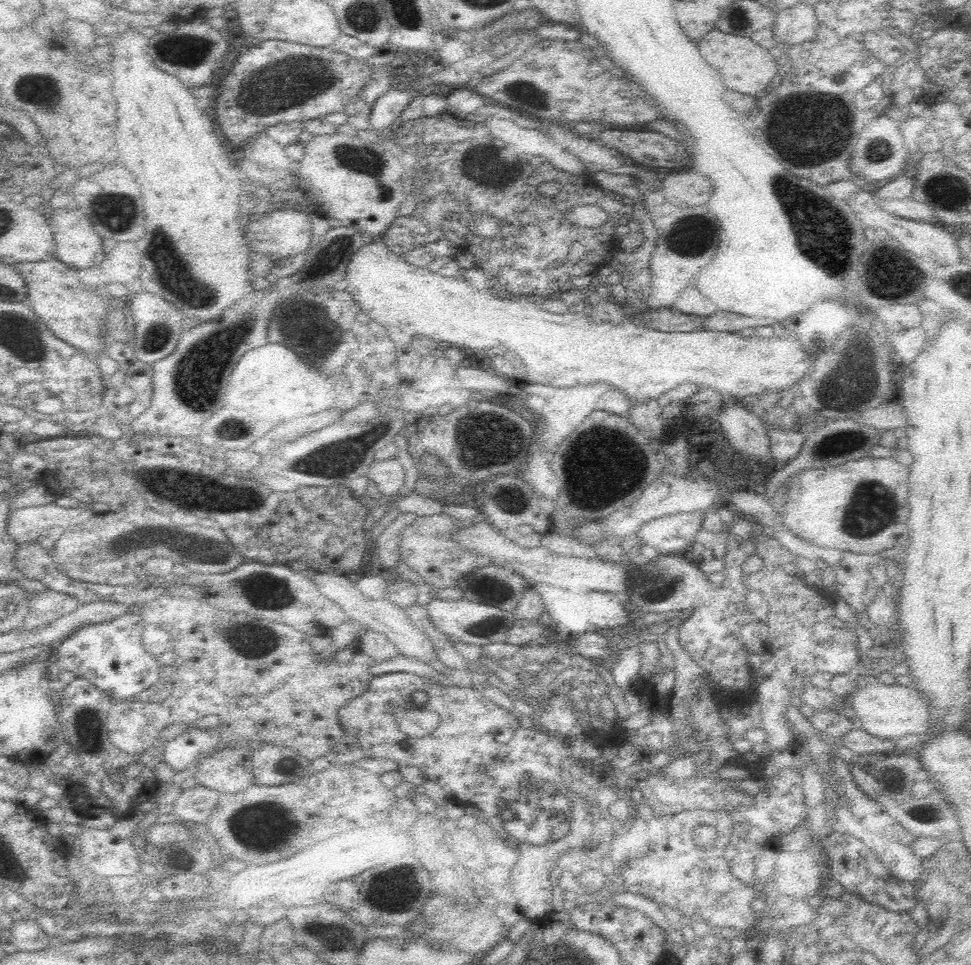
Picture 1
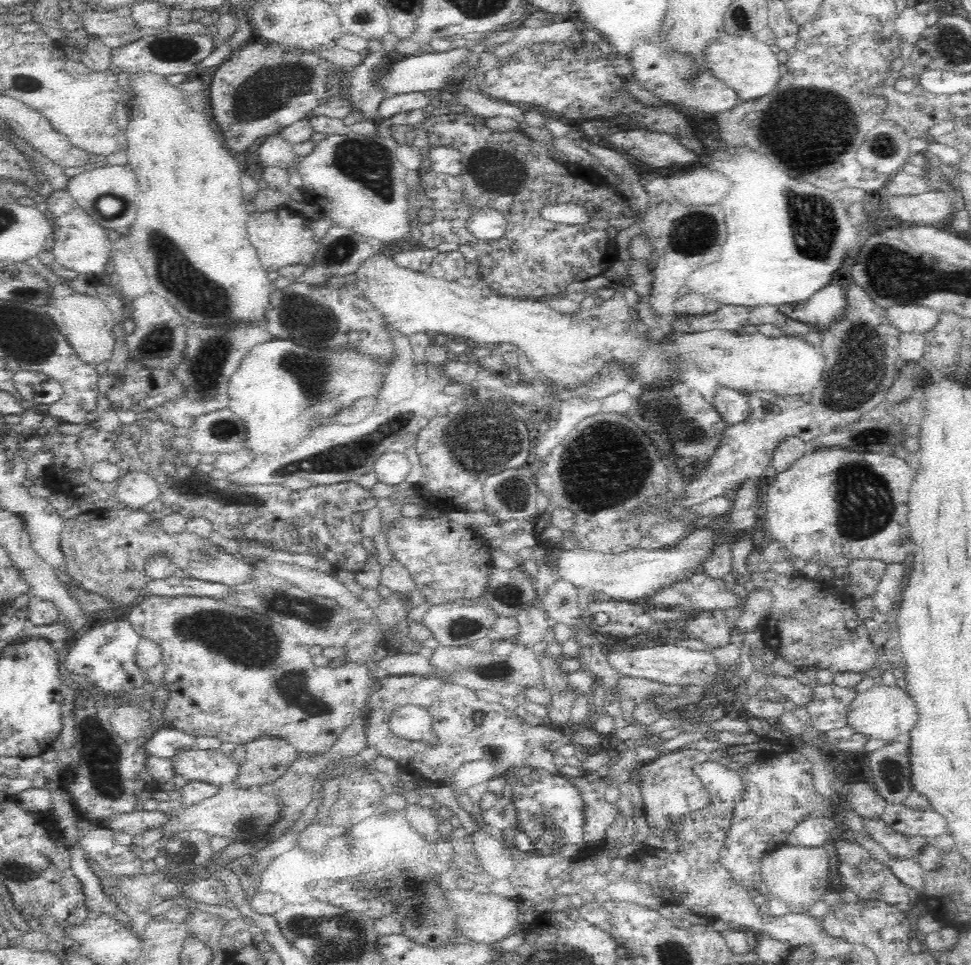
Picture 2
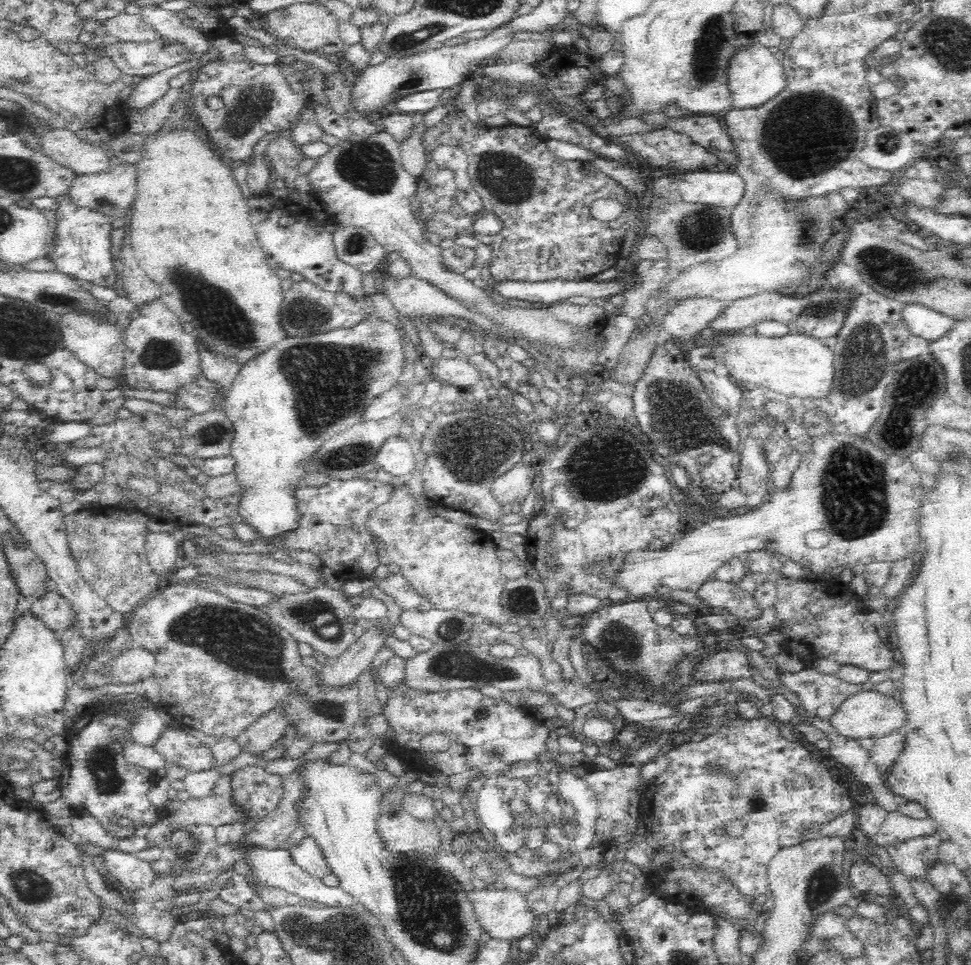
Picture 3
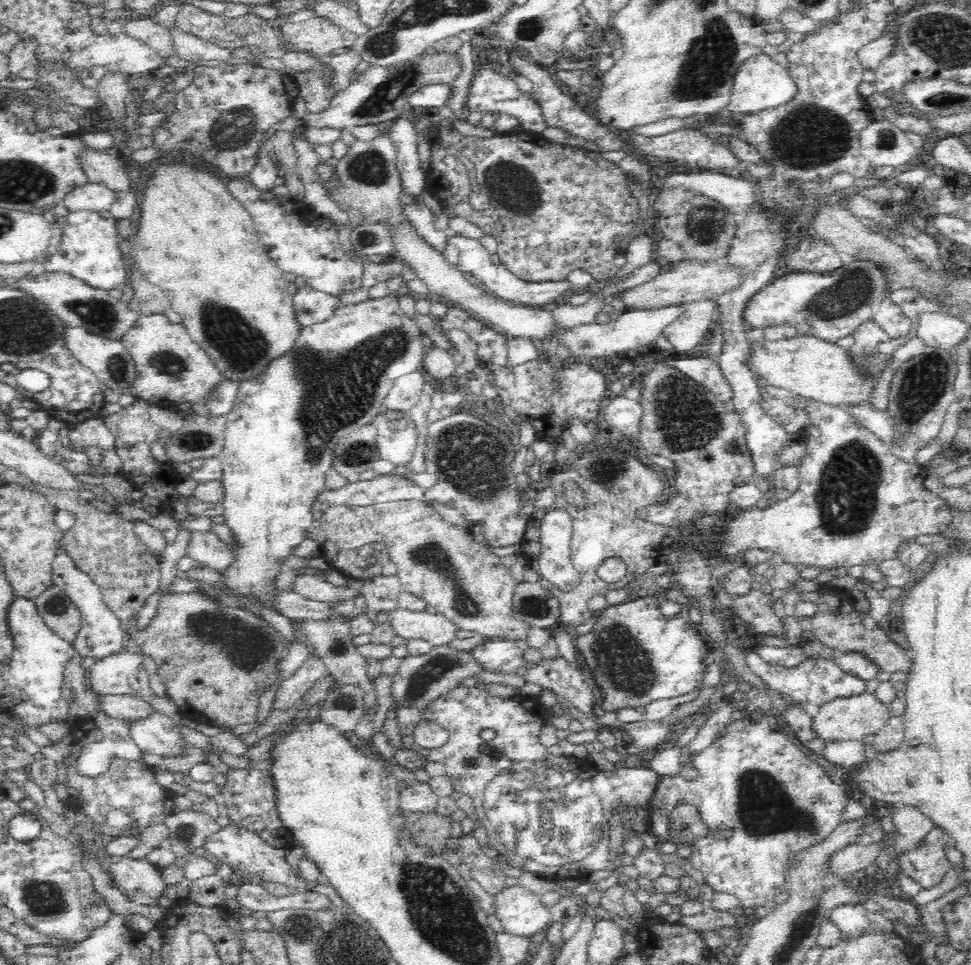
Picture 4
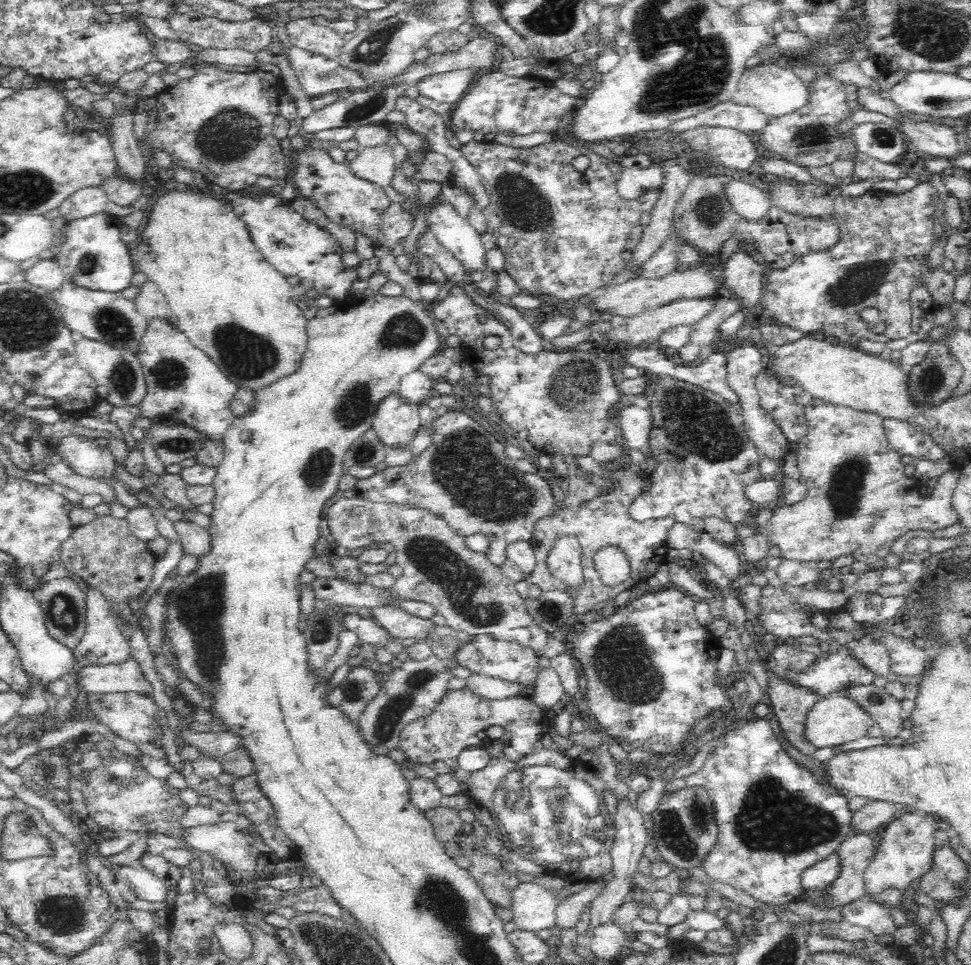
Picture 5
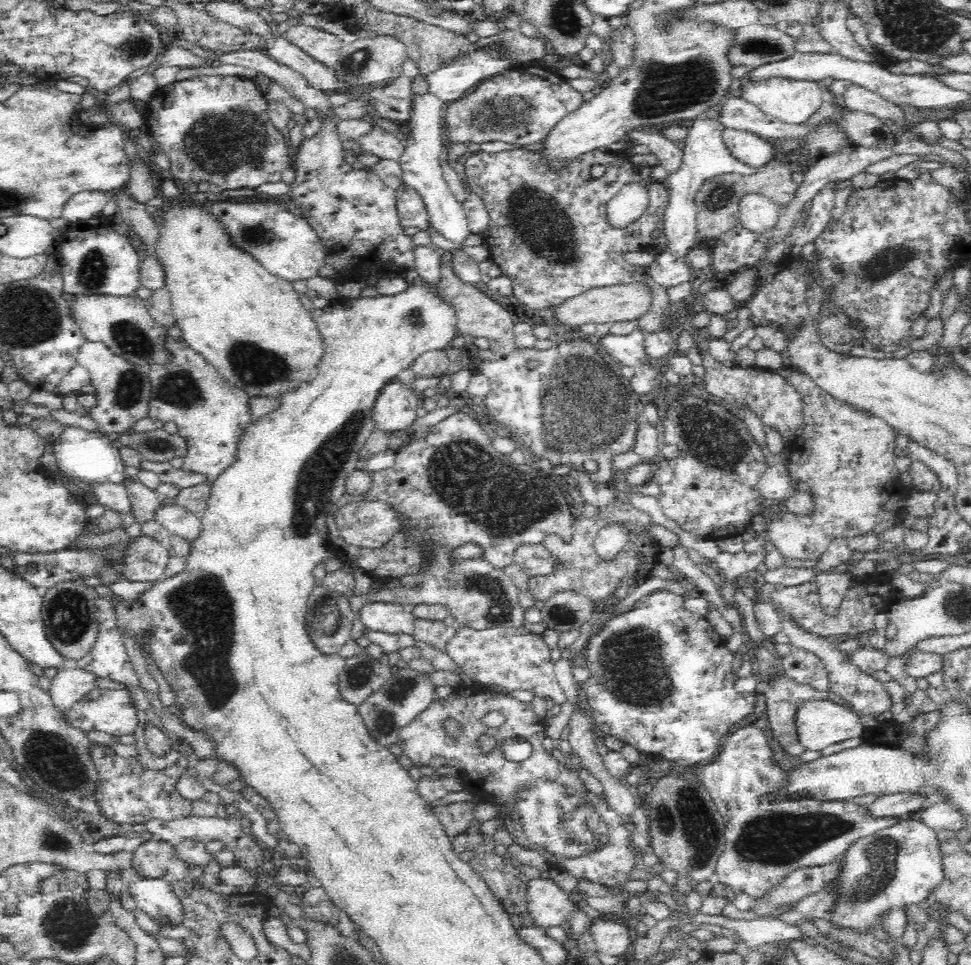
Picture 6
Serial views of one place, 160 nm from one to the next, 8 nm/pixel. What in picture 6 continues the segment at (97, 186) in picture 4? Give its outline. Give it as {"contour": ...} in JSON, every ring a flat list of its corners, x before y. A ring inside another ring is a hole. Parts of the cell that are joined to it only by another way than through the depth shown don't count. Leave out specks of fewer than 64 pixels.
{"contour":[[102,191,77,192,66,201,61,218,69,220,71,224,92,220,104,210,109,199,109,195]]}

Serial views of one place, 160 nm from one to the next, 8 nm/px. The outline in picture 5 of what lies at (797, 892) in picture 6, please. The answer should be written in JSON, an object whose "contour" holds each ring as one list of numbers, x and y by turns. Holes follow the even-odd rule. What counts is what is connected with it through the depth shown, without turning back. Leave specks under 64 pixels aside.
{"contour":[[842,851,831,852,824,860,816,862,802,872,802,878,799,883,799,890,818,891,825,889,828,884,837,878,840,878]]}

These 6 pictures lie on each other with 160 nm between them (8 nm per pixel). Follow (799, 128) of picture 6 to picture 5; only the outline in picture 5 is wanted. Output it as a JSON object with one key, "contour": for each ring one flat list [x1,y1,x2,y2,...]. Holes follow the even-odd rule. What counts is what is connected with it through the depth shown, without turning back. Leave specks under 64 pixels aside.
{"contour":[[732,101,720,103,708,110,699,112,668,125,670,132,686,132,705,126,719,126,720,128,734,128,753,135,760,130,769,117,760,114,750,106,738,106]]}

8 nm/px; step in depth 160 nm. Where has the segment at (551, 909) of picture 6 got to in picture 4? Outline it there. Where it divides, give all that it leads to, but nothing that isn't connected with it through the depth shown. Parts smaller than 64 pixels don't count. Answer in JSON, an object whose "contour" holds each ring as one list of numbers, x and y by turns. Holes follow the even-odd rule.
{"contour":[[513,884,497,892,494,895,495,917,500,920,503,932,526,937,536,932,545,932,552,919,549,909,541,905,539,898]]}

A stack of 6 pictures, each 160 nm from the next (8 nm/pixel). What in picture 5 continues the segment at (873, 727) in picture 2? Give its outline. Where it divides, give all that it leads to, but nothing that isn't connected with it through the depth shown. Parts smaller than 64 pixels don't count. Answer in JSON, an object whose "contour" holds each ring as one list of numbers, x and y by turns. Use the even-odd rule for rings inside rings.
{"contour":[[834,694,820,698,812,706,806,718,806,740,816,748,836,747,852,742,867,735,866,730,872,728,875,722,864,707,846,694]]}

